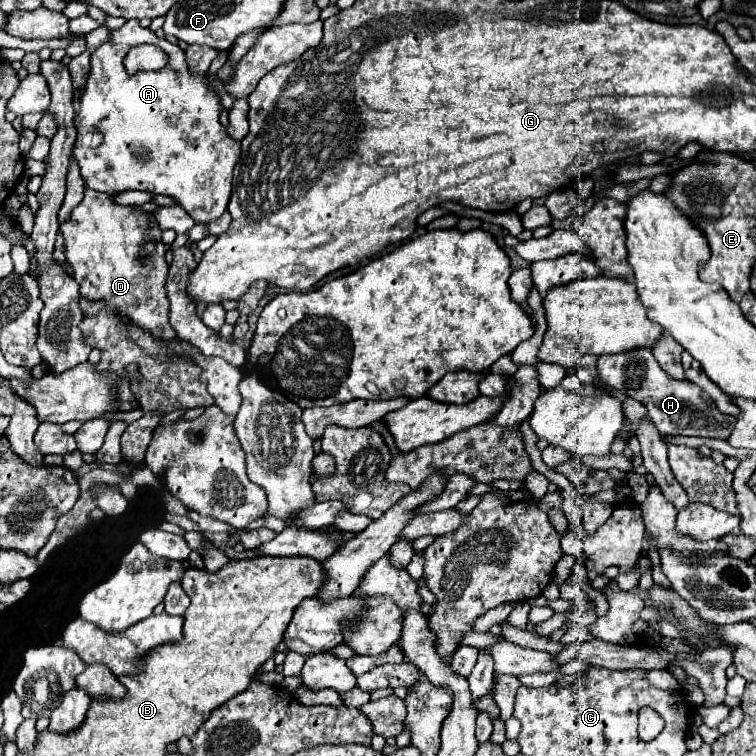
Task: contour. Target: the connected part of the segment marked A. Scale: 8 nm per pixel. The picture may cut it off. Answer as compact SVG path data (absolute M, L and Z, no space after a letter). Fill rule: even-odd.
M128 20L122 28L112 30L108 40L92 52L90 74L80 102L80 114L74 118L77 128L74 158L80 164L86 186L108 194L126 190L164 194L178 200L178 204L198 222L212 222L226 212L232 194L232 170L240 158L240 142L230 138L226 128L218 122L222 112L220 98L210 90L204 76L186 70L186 54L180 46L158 38L150 28L142 28L138 20ZM140 44L160 46L170 56L168 66L160 72L140 70L138 74L128 74L124 68L126 52Z

